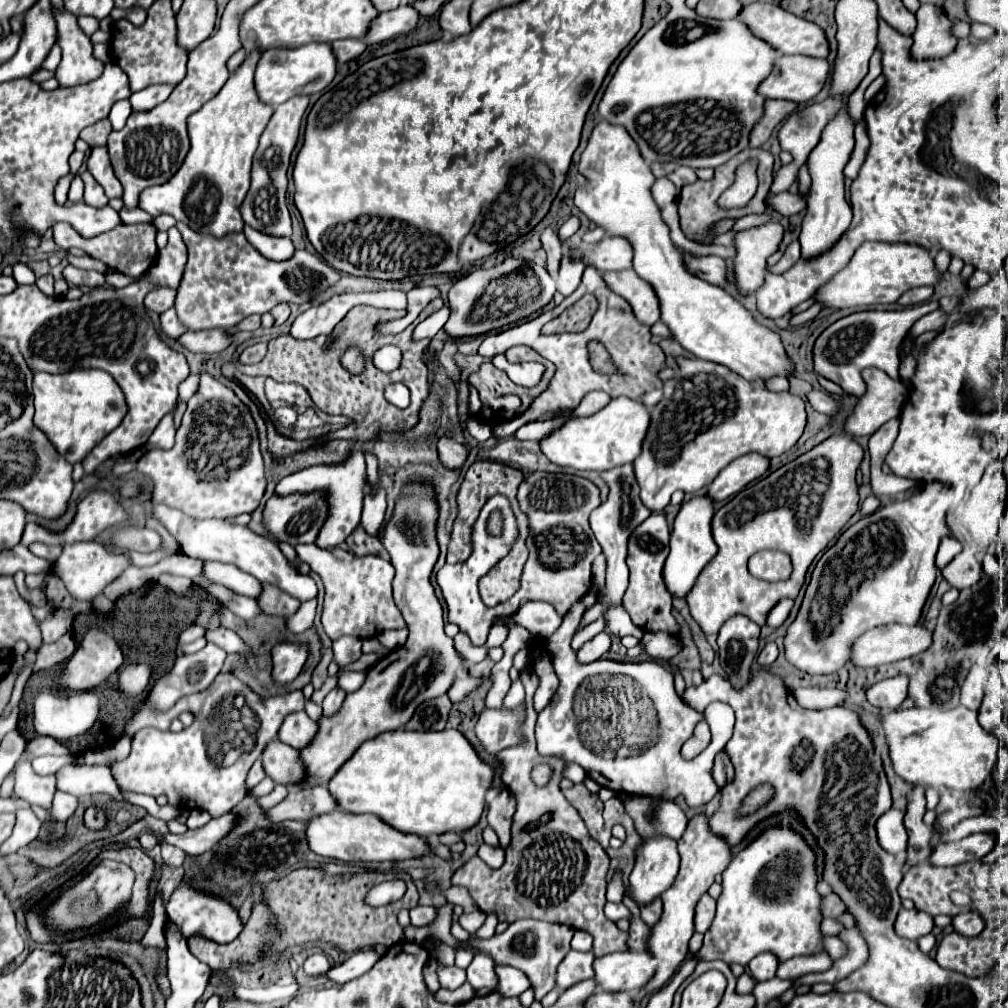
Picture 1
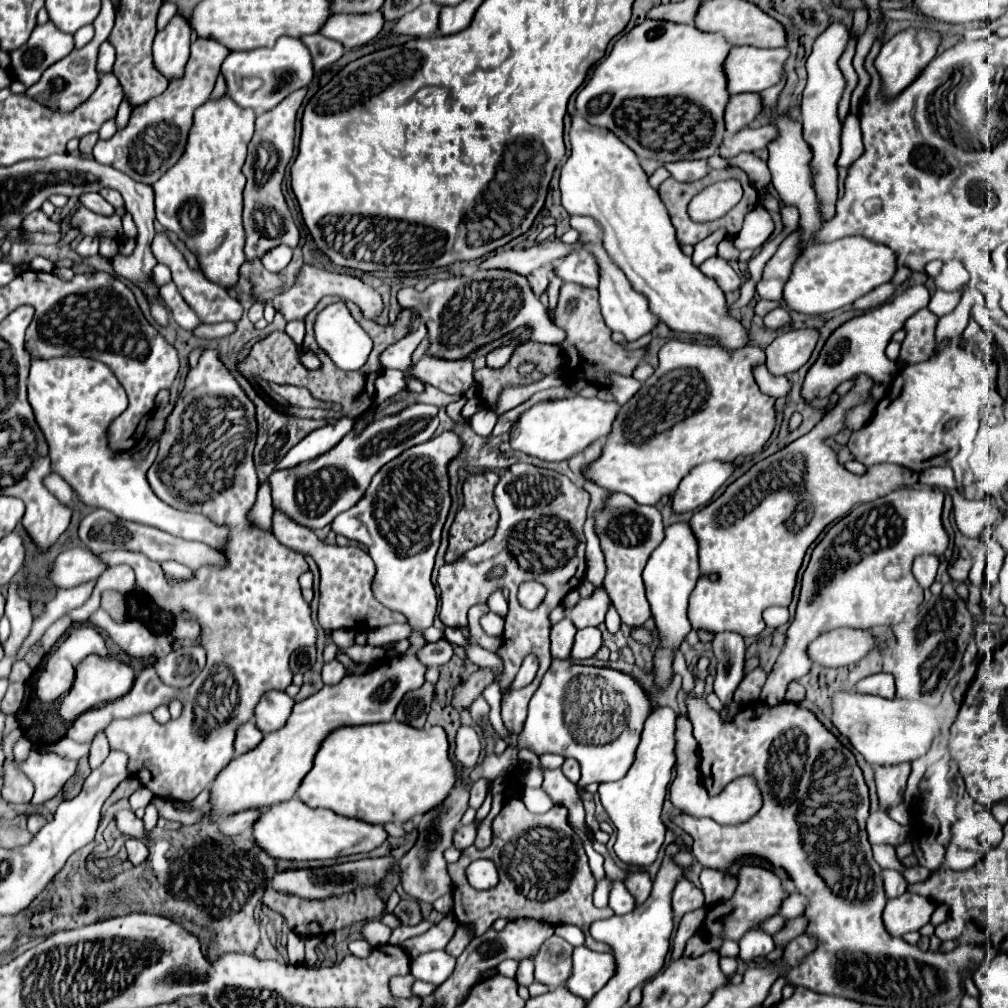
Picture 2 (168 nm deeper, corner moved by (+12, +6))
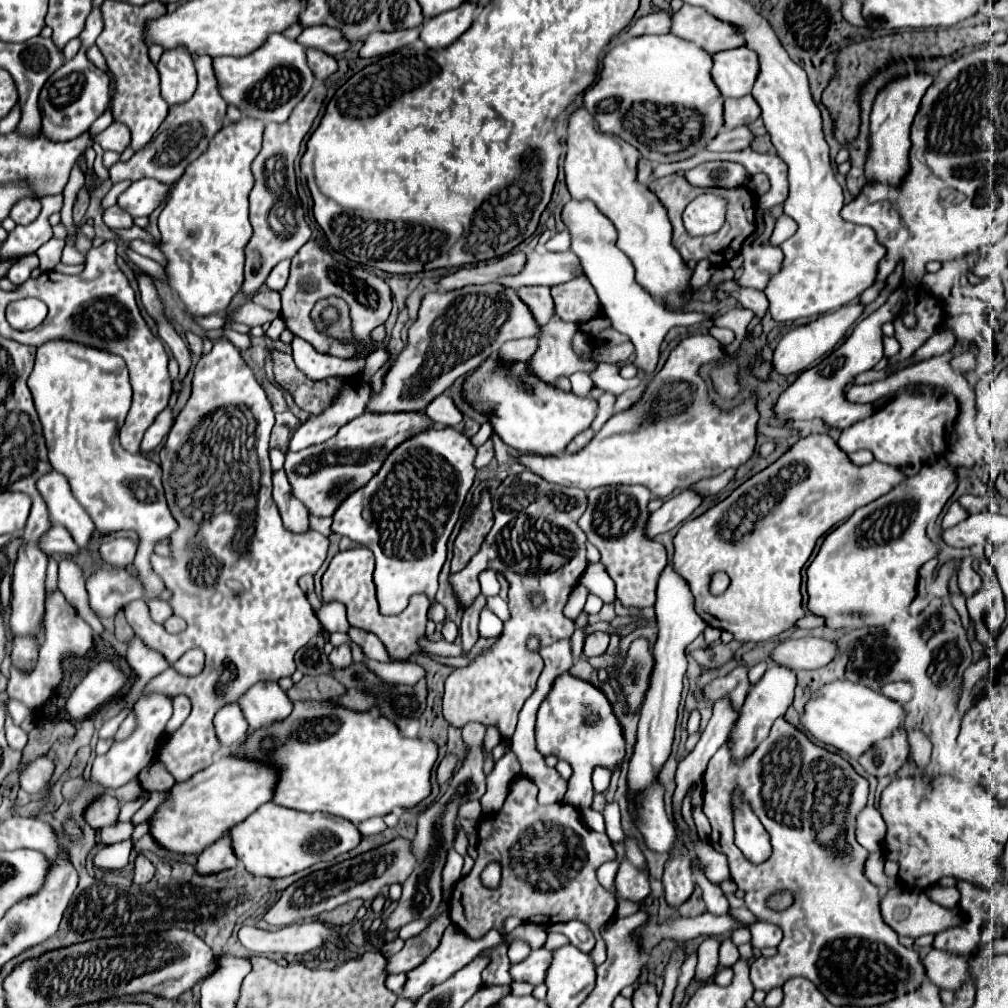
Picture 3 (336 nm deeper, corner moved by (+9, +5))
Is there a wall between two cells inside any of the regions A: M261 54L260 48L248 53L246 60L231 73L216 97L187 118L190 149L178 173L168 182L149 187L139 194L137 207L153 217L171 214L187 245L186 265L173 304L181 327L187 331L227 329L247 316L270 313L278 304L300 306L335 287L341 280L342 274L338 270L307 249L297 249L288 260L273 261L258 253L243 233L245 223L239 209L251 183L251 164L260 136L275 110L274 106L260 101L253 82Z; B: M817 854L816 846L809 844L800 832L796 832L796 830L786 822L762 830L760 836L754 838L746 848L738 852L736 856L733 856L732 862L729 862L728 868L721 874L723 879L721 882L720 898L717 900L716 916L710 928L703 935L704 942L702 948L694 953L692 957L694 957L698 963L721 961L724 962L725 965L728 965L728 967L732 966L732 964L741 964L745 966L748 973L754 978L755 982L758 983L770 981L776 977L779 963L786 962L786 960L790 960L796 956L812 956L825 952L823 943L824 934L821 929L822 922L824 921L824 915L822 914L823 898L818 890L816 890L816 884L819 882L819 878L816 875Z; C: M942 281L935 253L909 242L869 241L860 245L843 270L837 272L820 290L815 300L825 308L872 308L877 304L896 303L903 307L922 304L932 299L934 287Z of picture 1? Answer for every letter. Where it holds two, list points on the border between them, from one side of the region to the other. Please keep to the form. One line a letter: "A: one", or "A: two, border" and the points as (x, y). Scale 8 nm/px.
A: two, border (177, 221), (180, 220), (201, 233), (211, 233), (217, 237), (231, 231), (242, 231)
B: two, border (778, 963), (777, 959), (766, 951), (758, 953), (747, 964), (746, 968)
C: two, border (933, 287), (931, 285), (911, 287), (897, 301)

